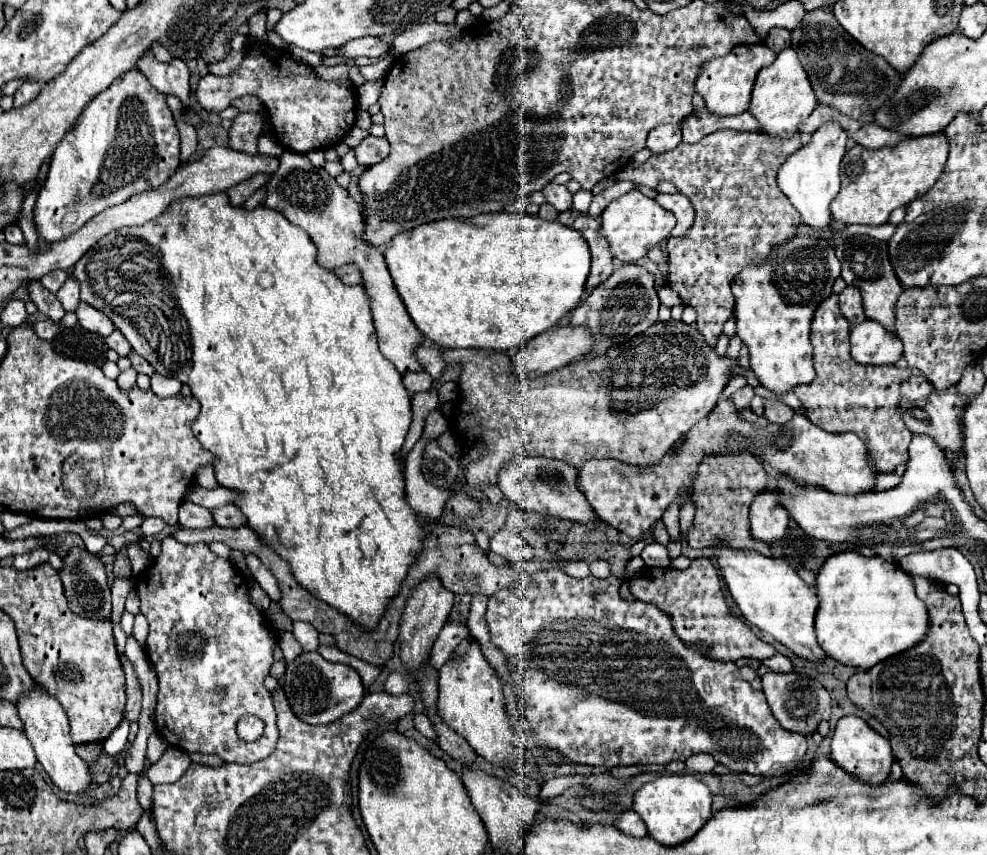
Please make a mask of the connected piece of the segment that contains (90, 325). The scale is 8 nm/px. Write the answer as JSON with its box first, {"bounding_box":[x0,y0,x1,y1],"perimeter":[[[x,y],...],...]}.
{"bounding_box":[75,302,115,338],"perimeter":[[[81,302],[75,312],[79,316],[79,324],[89,332],[95,332],[95,334],[105,338],[115,330],[113,322],[101,310],[97,310],[97,308],[93,308],[93,306],[85,304],[85,302]]]}

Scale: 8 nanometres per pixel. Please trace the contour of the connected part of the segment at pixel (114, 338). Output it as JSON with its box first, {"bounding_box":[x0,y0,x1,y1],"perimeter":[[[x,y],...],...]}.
{"bounding_box":[107,330,133,356],"perimeter":[[[115,330],[109,338],[107,338],[107,346],[111,348],[111,350],[115,350],[119,356],[127,356],[133,348],[131,348],[131,344],[127,342],[127,338],[119,332],[119,330]]]}

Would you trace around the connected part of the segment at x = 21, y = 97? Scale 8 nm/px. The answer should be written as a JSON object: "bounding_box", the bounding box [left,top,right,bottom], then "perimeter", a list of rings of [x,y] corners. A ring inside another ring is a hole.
{"bounding_box":[15,82,45,108],"perimeter":[[[27,82],[19,86],[19,90],[15,92],[15,108],[23,108],[29,102],[33,102],[43,88],[45,88],[45,82]]]}

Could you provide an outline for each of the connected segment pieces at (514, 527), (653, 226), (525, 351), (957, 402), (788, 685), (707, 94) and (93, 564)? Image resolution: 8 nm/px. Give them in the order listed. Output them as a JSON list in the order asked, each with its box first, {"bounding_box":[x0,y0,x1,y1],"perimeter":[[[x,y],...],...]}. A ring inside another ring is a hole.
[{"bounding_box":[491,510,535,564],"perimeter":[[[521,510],[509,513],[504,528],[491,538],[491,552],[501,554],[507,562],[523,564],[535,558],[533,548],[521,536],[527,525],[524,515]]]},{"bounding_box":[601,190,675,262],"perimeter":[[[631,190],[613,202],[601,214],[601,236],[609,242],[609,252],[621,262],[635,262],[643,258],[653,246],[667,240],[675,228],[675,218],[653,198],[643,196],[639,190]]]},{"bounding_box":[513,326,593,378],"perimeter":[[[563,326],[563,328],[555,328],[555,330],[547,330],[535,338],[531,338],[513,358],[513,370],[517,374],[517,378],[535,378],[535,376],[543,376],[547,372],[553,372],[569,362],[575,360],[583,360],[585,354],[591,350],[593,338],[589,338],[589,330],[581,330],[581,328],[571,328],[571,326]]]},{"bounding_box":[901,394,967,470],"perimeter":[[[931,394],[929,398],[923,398],[923,406],[915,406],[913,402],[901,402],[901,412],[903,412],[903,422],[913,434],[925,434],[935,438],[935,444],[945,452],[945,458],[953,470],[957,468],[957,462],[963,452],[963,424],[961,424],[961,414],[965,410],[967,402],[957,396],[957,394]]]},{"bounding_box":[763,672,831,736],"perimeter":[[[767,672],[763,676],[763,692],[767,696],[767,702],[773,710],[773,716],[777,722],[791,732],[799,732],[803,736],[811,736],[817,732],[819,722],[829,720],[831,716],[831,696],[829,692],[815,682],[813,678],[807,678],[803,674],[777,674],[777,672]]]},{"bounding_box":[697,44,777,116],"perimeter":[[[765,44],[737,46],[725,58],[717,58],[717,60],[705,64],[703,72],[697,78],[697,92],[705,98],[707,108],[713,110],[713,114],[719,114],[719,116],[741,114],[749,108],[751,90],[753,90],[753,84],[755,84],[759,70],[763,66],[771,64],[775,58],[777,58],[777,54]]]},{"bounding_box":[59,548,111,620],"perimeter":[[[73,548],[69,550],[69,556],[63,562],[65,562],[65,570],[61,570],[59,574],[71,610],[83,618],[111,620],[111,590],[107,586],[105,566],[101,564],[101,560],[83,548]]]}]

